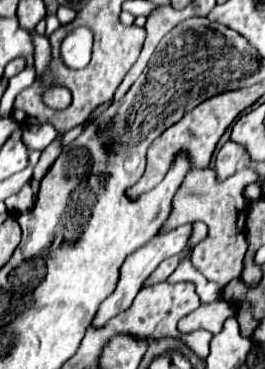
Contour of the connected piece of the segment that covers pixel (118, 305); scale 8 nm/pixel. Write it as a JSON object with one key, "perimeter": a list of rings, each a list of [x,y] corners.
{"perimeter":[[[186,224],[186,226],[178,226],[178,228],[172,228],[172,230],[162,230],[156,238],[150,238],[144,246],[138,248],[138,254],[130,254],[120,270],[120,280],[118,280],[118,286],[116,290],[102,302],[102,306],[98,308],[98,318],[94,318],[94,326],[96,328],[102,328],[104,322],[108,322],[110,318],[114,318],[116,314],[128,310],[136,298],[136,294],[140,292],[142,288],[142,282],[152,274],[152,270],[162,262],[166,260],[168,256],[174,256],[174,254],[180,254],[186,250],[188,246],[188,240],[192,236],[192,224]]]}

